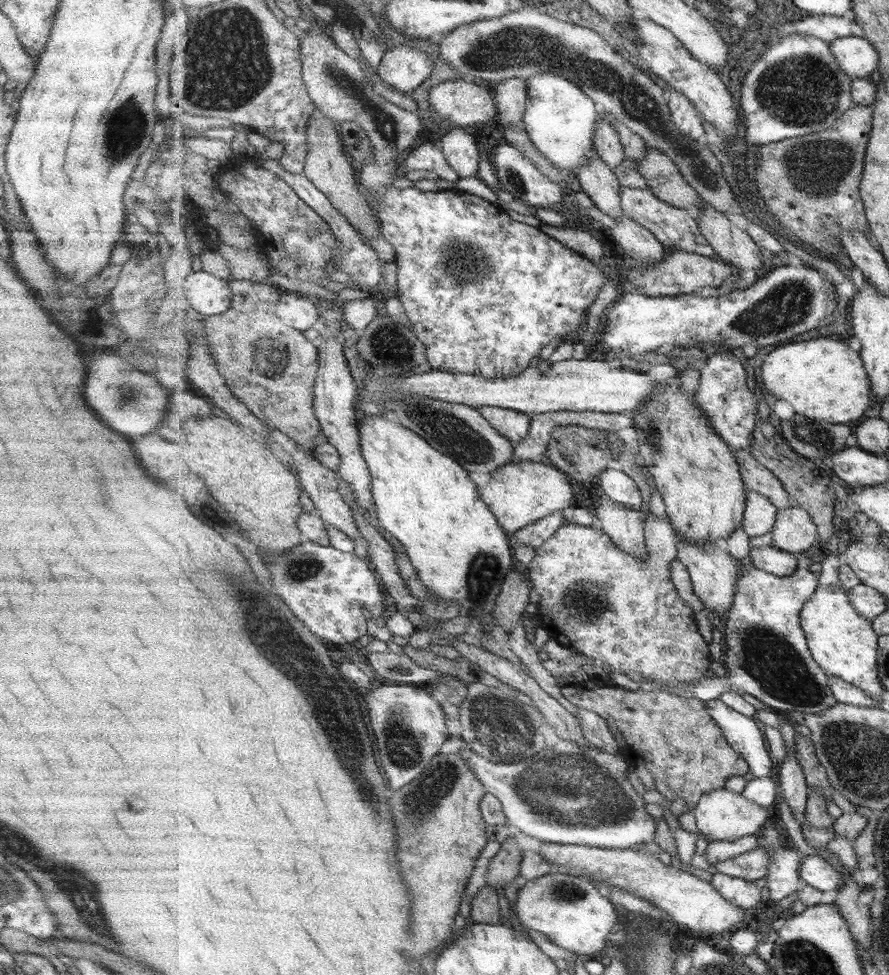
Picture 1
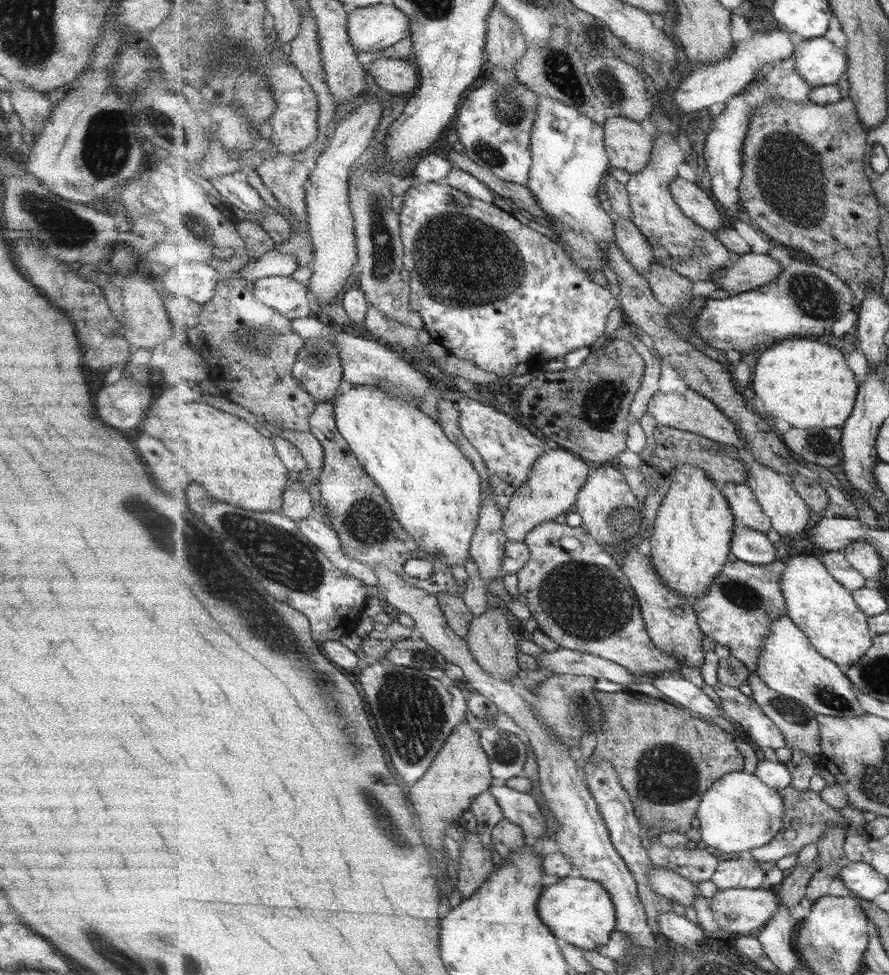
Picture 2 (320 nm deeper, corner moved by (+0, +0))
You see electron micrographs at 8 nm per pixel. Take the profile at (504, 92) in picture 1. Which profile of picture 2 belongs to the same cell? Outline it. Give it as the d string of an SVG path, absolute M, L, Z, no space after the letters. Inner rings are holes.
M496 2L487 19L486 58L492 69L517 70L519 60L526 55L528 42L517 21L504 12L505 9Z

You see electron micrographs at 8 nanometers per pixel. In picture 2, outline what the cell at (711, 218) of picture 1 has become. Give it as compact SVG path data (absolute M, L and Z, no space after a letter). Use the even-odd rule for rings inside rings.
M677 177L669 183L669 190L681 211L703 228L716 234L725 227L719 204L699 186L698 181L689 182Z

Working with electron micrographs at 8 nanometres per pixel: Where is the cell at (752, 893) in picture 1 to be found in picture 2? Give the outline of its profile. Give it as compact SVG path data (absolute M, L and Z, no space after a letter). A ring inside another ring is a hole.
M751 852L741 854L740 858L722 860L712 882L719 889L748 888L763 889L767 885L767 873Z

